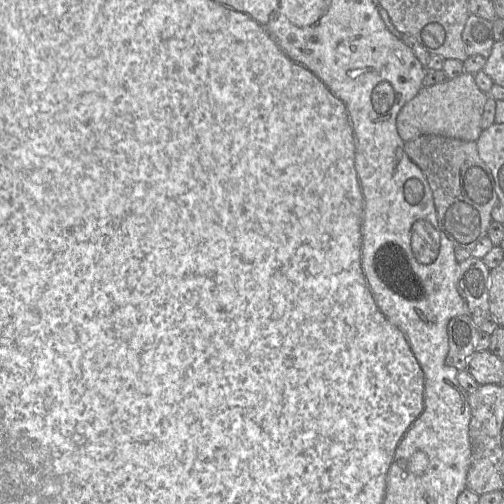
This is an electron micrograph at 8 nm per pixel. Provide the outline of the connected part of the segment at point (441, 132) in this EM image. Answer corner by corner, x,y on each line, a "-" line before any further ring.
467,72
442,83
424,86
400,109
396,119
397,132
404,142
421,135
476,142
482,132
482,114
488,97
478,88
474,75

